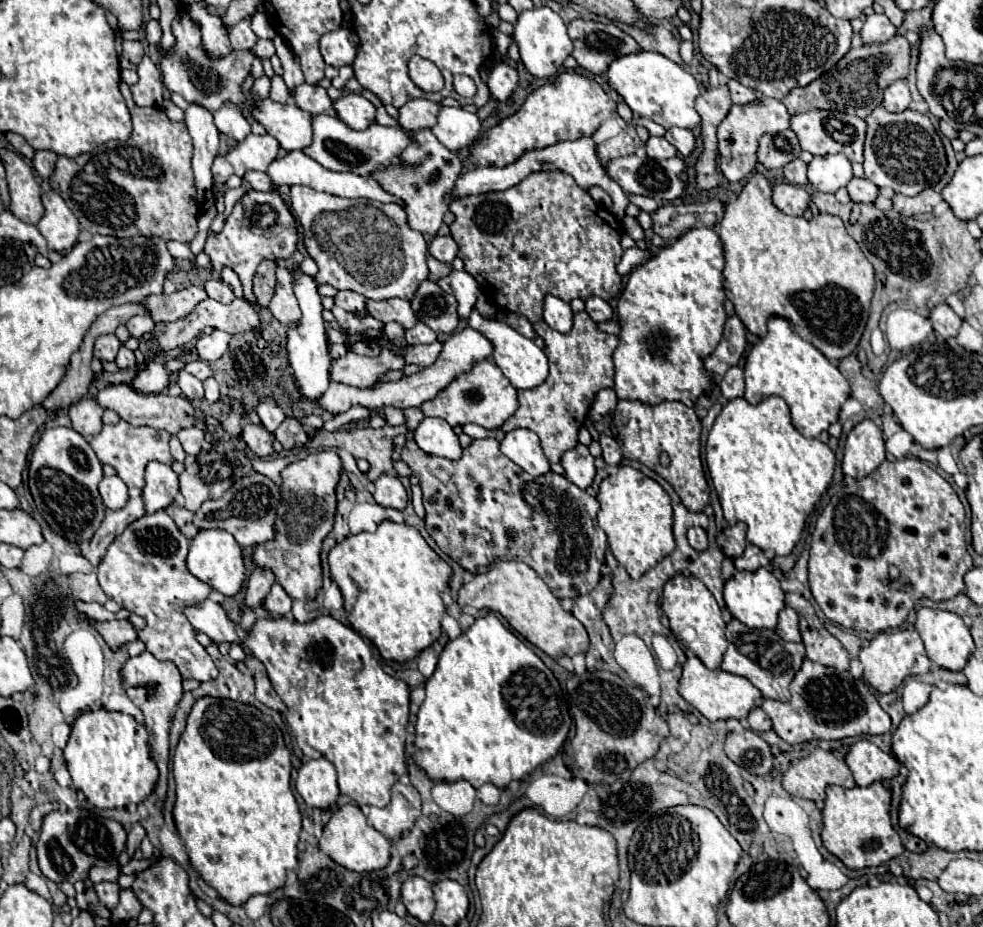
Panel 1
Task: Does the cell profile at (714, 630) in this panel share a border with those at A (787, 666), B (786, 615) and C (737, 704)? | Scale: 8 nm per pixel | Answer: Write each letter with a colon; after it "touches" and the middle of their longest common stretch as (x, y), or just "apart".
A: touches (726, 647)
B: apart
C: touches (702, 661)

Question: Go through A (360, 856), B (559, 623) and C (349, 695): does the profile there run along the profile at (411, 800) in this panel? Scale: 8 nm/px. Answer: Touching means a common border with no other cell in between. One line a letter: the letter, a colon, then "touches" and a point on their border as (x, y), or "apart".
A: touches (376, 829)
B: apart
C: touches (390, 796)

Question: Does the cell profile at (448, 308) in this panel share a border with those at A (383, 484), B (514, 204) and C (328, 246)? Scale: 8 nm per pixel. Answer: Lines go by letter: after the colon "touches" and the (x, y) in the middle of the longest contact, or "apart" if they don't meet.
A: apart
B: apart
C: touches (418, 286)

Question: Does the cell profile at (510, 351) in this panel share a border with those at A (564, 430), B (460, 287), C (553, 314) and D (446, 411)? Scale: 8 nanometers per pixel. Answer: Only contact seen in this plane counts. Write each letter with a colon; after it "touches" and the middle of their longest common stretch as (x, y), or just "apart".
A: touches (546, 375)
B: touches (470, 313)
C: apart
D: touches (503, 374)

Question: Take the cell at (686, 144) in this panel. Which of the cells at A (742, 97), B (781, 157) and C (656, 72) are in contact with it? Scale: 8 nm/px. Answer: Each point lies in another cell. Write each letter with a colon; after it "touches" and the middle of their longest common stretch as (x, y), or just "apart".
A: apart
B: apart
C: touches (679, 126)

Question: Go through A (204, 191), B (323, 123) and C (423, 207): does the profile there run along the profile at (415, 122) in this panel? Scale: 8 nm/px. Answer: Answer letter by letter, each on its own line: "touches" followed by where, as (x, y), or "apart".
A: apart
B: touches (402, 127)
C: touches (419, 128)

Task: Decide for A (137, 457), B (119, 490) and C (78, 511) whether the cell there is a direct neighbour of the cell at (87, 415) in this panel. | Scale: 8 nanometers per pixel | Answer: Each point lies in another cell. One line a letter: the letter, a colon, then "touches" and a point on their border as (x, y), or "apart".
A: touches (96, 434)
B: apart
C: touches (78, 433)

